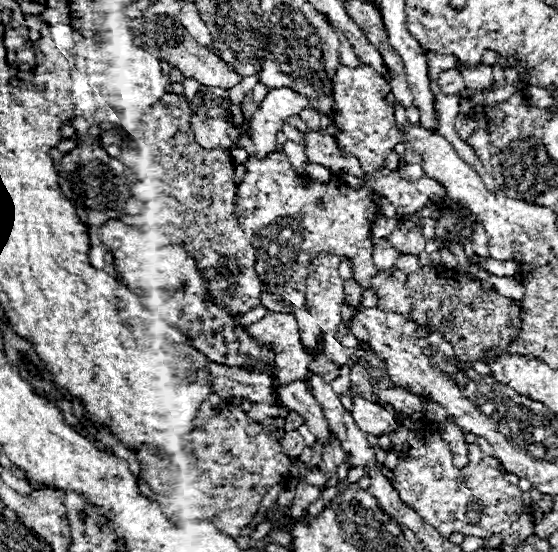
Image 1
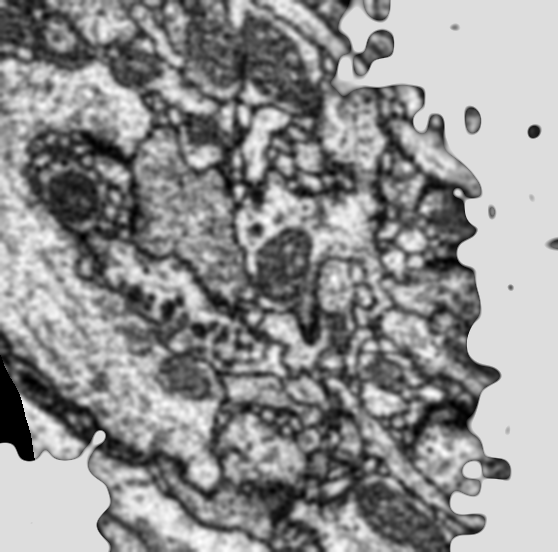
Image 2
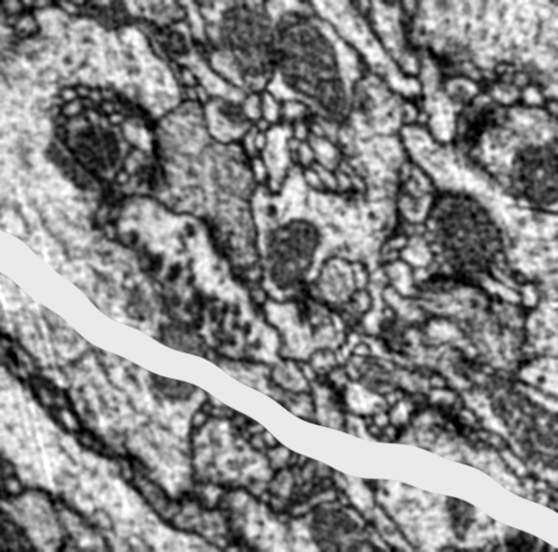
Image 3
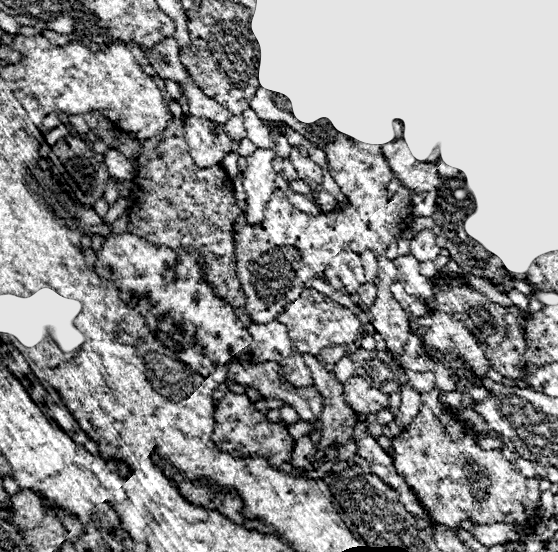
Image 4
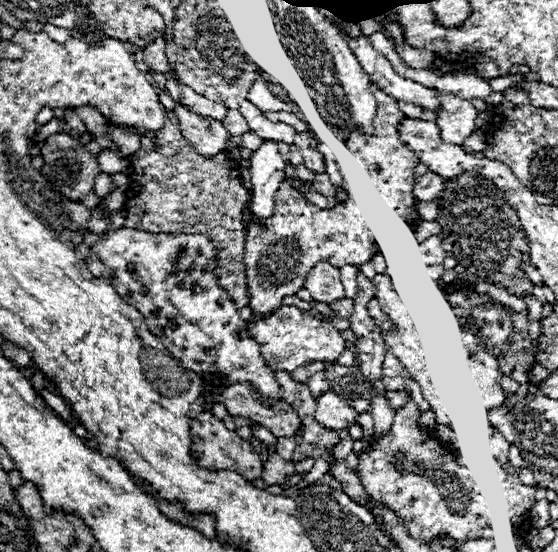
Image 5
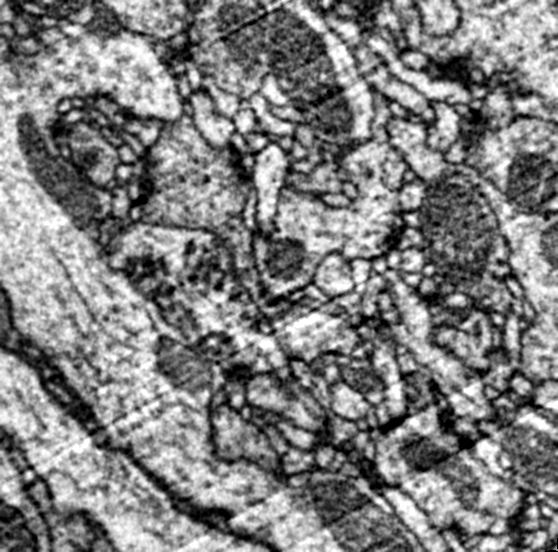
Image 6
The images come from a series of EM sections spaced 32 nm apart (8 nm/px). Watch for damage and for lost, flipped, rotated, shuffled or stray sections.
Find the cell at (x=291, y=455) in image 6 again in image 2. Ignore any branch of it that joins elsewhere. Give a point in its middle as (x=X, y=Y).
(x=320, y=463)

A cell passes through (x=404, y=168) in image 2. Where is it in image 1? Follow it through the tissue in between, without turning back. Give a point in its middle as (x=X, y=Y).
(x=409, y=172)

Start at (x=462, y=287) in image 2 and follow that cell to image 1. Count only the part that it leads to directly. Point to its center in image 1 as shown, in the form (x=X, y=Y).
(x=476, y=321)

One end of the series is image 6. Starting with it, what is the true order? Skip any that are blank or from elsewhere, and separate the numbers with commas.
6, 5, 4, 3, 2, 1

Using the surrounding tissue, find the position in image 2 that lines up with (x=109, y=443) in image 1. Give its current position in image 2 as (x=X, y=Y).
(x=124, y=450)

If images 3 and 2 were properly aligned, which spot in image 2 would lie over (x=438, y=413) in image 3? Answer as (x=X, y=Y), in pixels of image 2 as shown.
(x=451, y=403)

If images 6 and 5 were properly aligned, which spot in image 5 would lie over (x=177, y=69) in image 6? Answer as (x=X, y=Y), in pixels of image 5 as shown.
(x=156, y=78)

